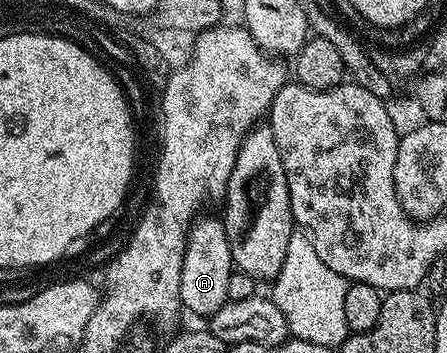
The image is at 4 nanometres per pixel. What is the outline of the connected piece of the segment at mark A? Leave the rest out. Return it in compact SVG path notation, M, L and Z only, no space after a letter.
M214 216L195 219L186 233L186 253L180 270L181 307L194 316L214 316L228 300L228 278L235 270L225 223Z

